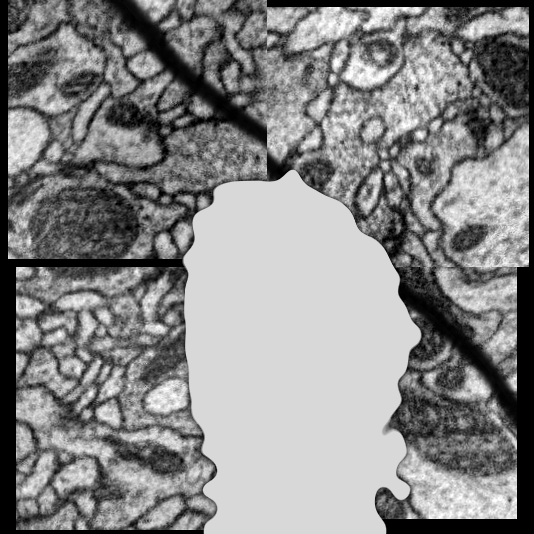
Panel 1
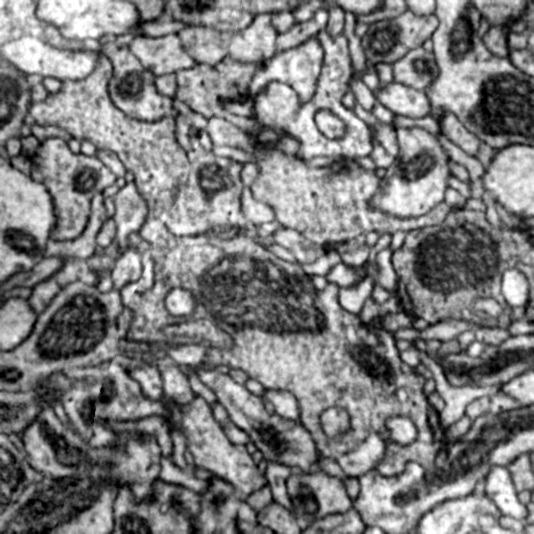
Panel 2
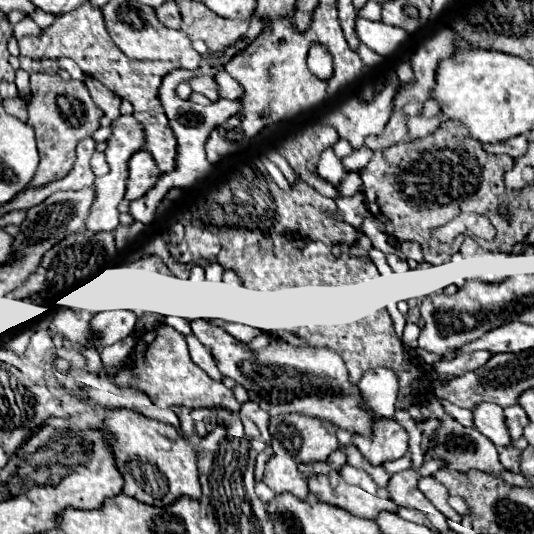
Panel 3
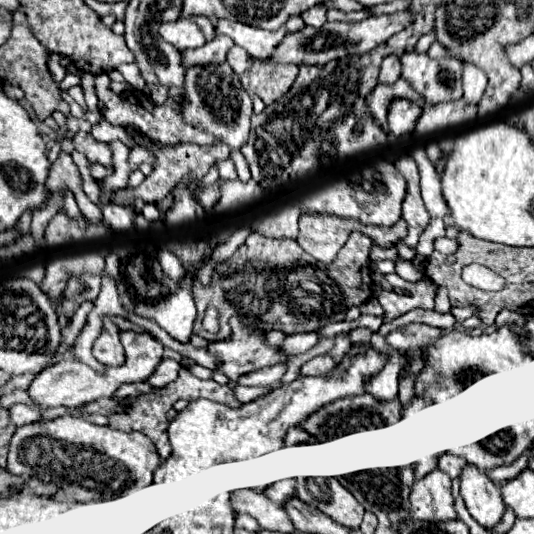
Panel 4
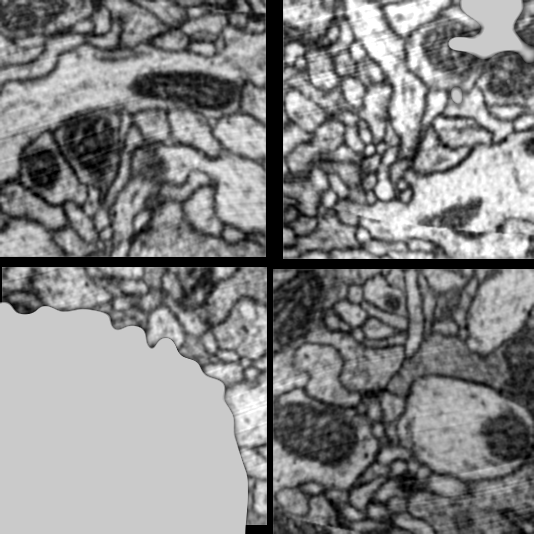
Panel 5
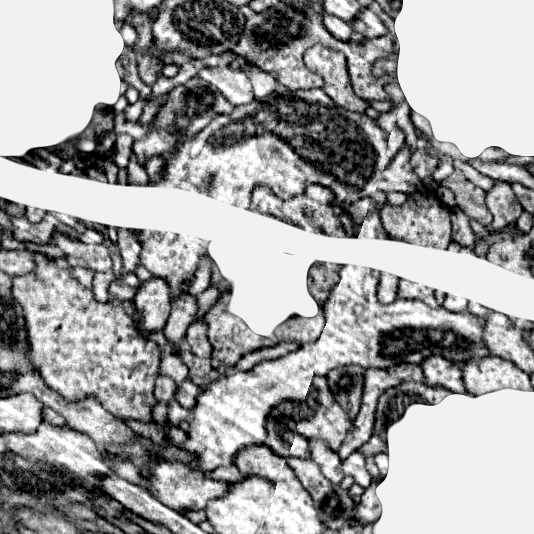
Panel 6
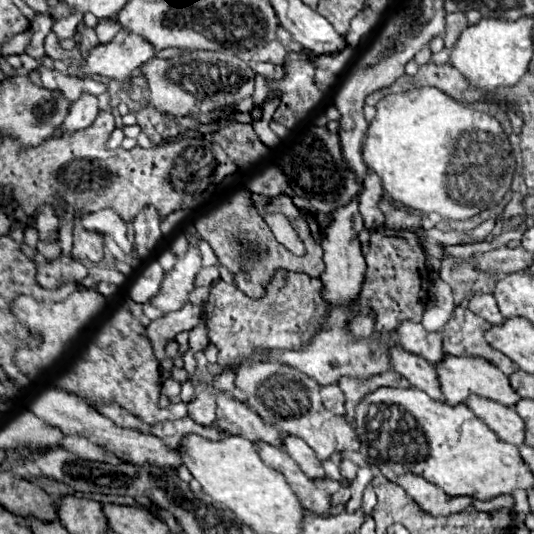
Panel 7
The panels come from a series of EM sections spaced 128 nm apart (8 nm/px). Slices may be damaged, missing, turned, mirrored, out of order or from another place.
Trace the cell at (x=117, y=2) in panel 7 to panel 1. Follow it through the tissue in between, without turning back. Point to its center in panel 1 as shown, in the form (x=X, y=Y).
(x=327, y=24)

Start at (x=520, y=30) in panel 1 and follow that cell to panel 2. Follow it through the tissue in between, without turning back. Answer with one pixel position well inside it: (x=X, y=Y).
(x=30, y=56)

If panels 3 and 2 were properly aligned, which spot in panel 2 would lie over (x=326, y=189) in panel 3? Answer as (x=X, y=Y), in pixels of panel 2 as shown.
(x=357, y=269)

